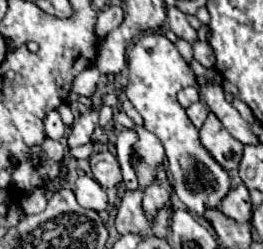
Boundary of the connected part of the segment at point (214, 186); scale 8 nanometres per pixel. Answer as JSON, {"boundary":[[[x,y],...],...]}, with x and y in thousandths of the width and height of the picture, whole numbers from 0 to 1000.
{"boundary":[[[597,124],[551,133],[529,165],[506,173],[506,189],[483,205],[483,261],[490,317],[468,365],[551,478],[559,526],[589,534],[627,590],[635,687],[650,703],[665,783],[802,928],[802,904],[779,880],[779,847],[840,823],[840,807],[863,791],[863,767],[878,767],[878,711],[848,671],[833,671],[833,655],[817,655],[817,639],[802,639],[795,606],[757,574],[757,518],[726,494],[726,478],[711,478],[703,438],[673,406],[673,373],[688,357],[741,341],[734,277],[681,221],[673,189],[620,133]]]}

